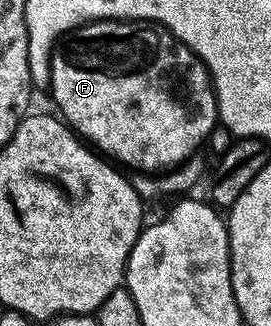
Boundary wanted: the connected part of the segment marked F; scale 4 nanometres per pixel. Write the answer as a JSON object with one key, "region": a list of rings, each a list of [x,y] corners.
{"region":[[[95,20],[70,31],[55,45],[51,53],[48,90],[49,93],[54,93],[54,102],[58,105],[59,110],[57,113],[79,138],[85,140],[95,151],[101,152],[107,159],[113,160],[123,167],[131,166],[131,171],[134,172],[165,172],[173,170],[176,166],[181,166],[187,158],[193,158],[199,153],[198,145],[201,147],[205,143],[206,137],[219,121],[218,98],[214,94],[214,84],[211,82],[210,72],[201,58],[163,26],[147,24],[141,20]]]}

